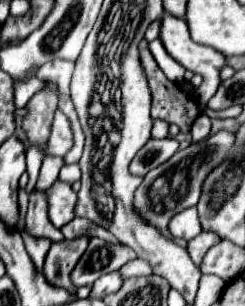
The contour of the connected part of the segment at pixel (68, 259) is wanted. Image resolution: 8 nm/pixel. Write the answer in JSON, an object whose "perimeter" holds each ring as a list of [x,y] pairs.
{"perimeter":[[[83,234],[75,240],[61,240],[53,242],[43,264],[43,274],[53,282],[53,286],[69,286],[69,274],[81,254],[89,244],[89,236]]]}

